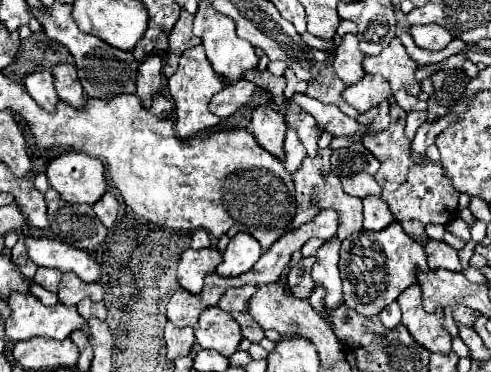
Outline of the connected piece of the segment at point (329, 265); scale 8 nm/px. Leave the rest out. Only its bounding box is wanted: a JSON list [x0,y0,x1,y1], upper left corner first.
[312,238,342,308]

